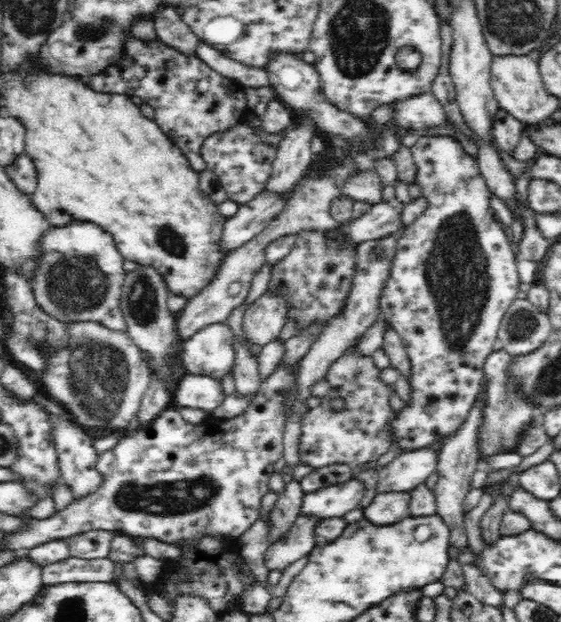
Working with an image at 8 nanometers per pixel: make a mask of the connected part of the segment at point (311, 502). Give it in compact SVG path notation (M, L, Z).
M355 477L339 485L323 487L313 493L306 493L303 498L301 515L311 515L325 521L333 517L343 518L356 509L365 495L365 487Z

